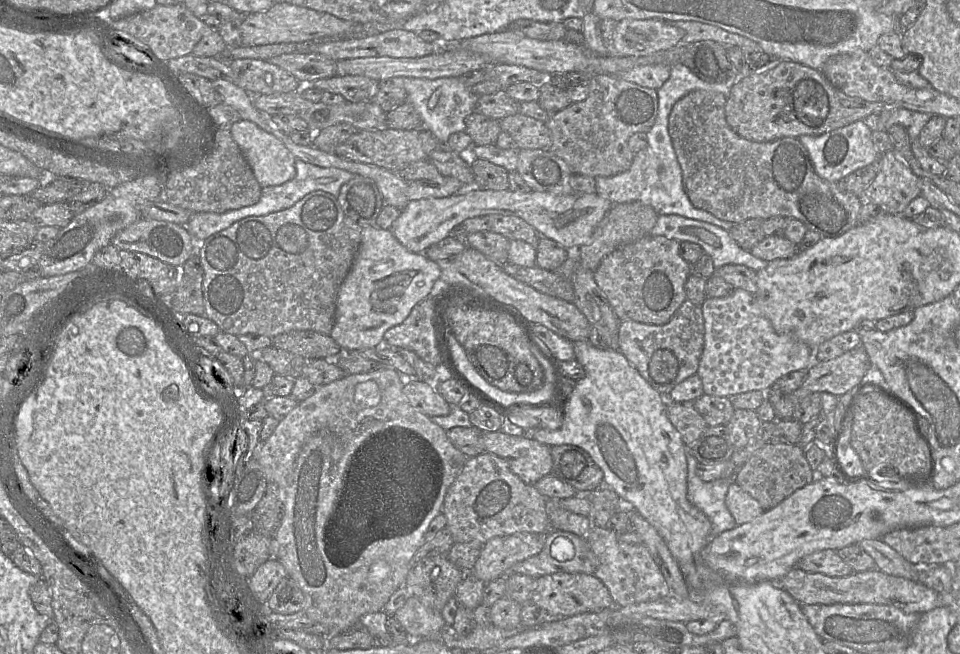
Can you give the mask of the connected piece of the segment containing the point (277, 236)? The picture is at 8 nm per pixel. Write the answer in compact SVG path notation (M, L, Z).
M314 191L303 197L292 207L264 216L250 216L241 219L229 228L210 236L204 242L196 242L196 254L200 258L203 269L204 313L207 318L218 325L221 331L235 336L257 334L275 337L294 330L312 330L330 335L335 321L339 288L352 267L356 257L363 227L347 216L337 197L324 191Z

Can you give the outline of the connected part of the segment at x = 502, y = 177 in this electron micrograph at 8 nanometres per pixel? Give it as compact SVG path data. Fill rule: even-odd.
M470 149L464 150L459 155L471 167L475 178L475 187L494 191L509 188L508 171L504 167L477 158Z

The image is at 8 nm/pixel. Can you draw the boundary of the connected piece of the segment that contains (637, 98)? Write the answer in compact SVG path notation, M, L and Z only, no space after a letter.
M605 74L591 76L588 97L580 102L571 103L566 108L551 115L545 123L551 133L549 151L561 158L572 173L589 177L609 177L628 170L634 153L628 147L628 139L635 133L647 133L653 126L658 112L657 90L640 86Z

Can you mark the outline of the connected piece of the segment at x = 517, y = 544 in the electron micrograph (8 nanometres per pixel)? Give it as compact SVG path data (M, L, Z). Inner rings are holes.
M515 533L494 537L483 544L471 573L485 583L506 577L516 563L539 554L546 537L547 533Z

